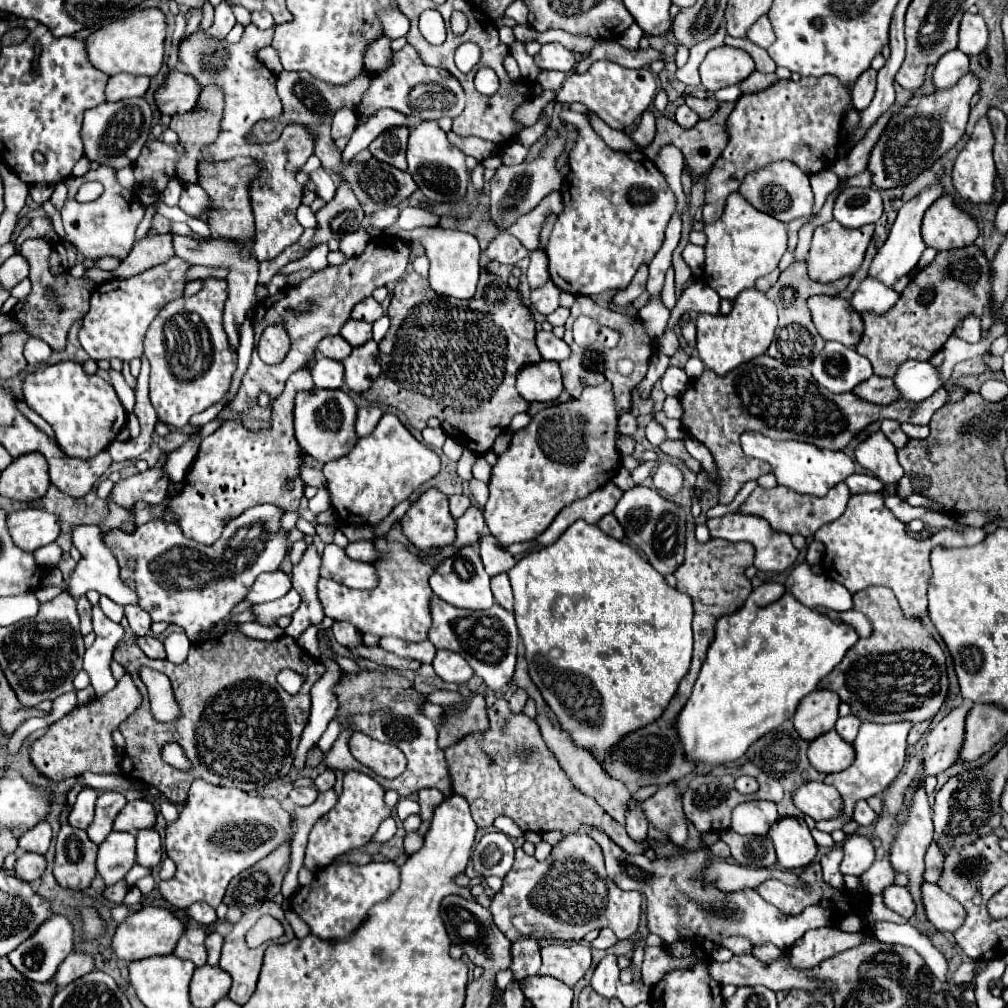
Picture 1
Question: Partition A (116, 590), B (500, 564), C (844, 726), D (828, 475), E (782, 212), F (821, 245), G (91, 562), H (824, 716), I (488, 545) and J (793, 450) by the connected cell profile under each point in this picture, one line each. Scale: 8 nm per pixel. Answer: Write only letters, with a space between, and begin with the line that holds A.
A G
B I
C
D J
E
F
H

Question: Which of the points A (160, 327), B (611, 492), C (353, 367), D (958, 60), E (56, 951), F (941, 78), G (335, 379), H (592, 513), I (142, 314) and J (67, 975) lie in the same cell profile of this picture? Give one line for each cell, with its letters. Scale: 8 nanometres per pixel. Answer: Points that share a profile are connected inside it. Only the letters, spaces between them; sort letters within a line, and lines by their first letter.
A
B H
C
D F
E
G
I
J

